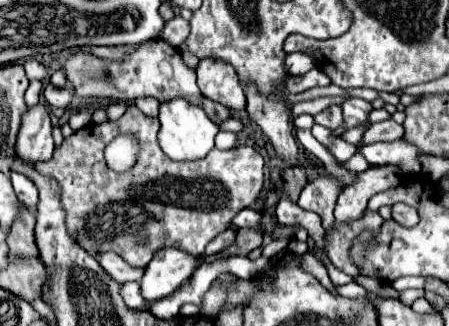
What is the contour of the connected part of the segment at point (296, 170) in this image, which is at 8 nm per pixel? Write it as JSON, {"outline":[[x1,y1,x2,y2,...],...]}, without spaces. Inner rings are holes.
{"outline":[[301,167,287,168,281,172,284,179,284,191,290,195,290,199,296,203,302,189,308,185,308,173]]}

